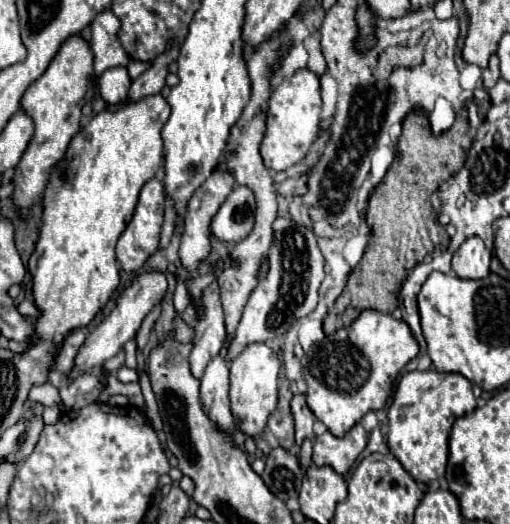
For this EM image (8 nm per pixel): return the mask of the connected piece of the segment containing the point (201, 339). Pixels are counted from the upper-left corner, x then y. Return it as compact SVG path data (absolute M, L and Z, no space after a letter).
M215 284L203 292L203 306L205 306L205 316L195 326L193 350L189 354L191 374L197 380L203 378L207 362L211 362L211 358L219 354L225 338L225 318L219 302L219 290Z

